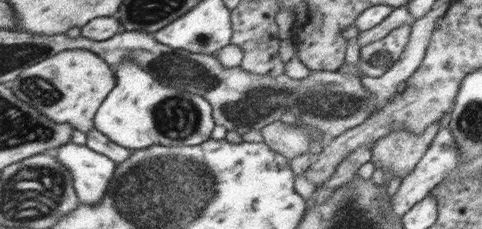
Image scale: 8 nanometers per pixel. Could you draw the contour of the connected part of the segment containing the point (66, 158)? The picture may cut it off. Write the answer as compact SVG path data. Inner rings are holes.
M72 142L58 147L53 153L71 169L81 203L96 205L103 201L117 168L111 157L90 149L86 144Z

